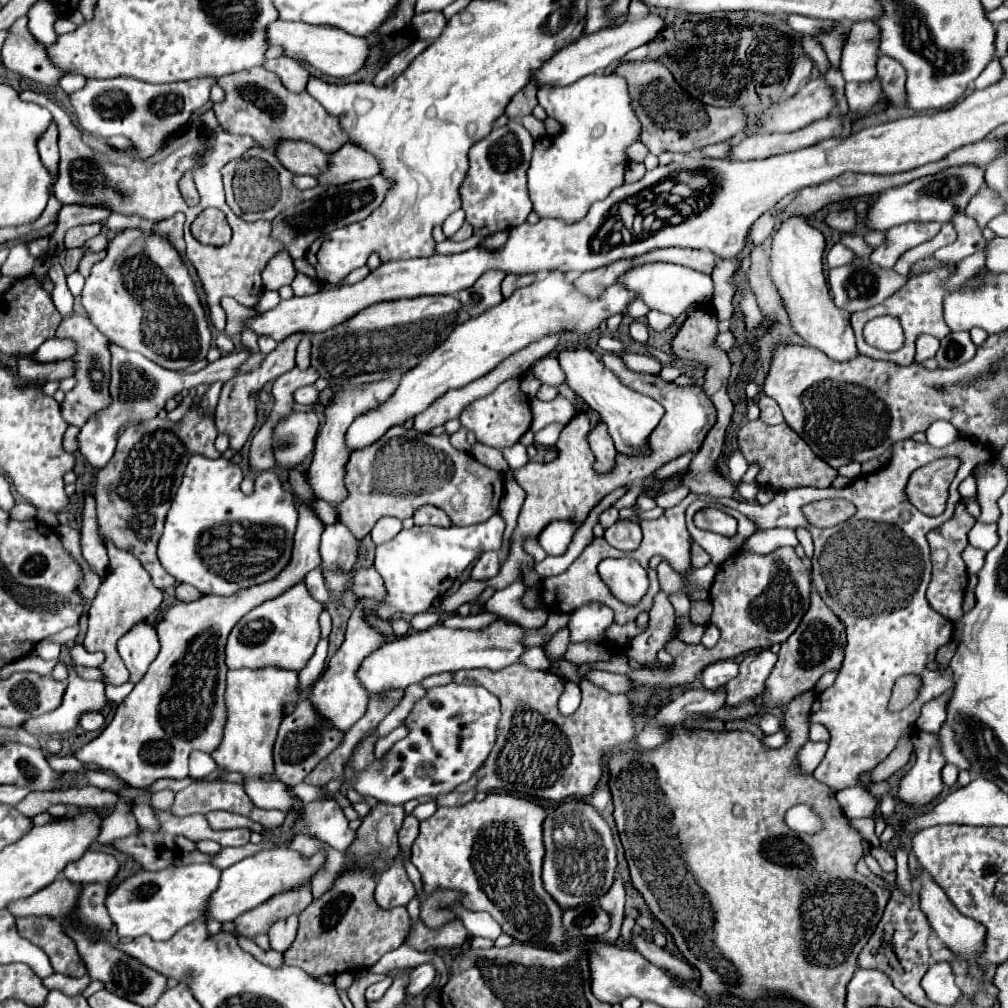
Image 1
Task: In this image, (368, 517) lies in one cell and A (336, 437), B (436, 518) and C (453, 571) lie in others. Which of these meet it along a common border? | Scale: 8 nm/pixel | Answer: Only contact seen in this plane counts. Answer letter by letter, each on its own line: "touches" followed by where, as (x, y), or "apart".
A: touches (344, 480)
B: touches (437, 508)
C: touches (475, 524)

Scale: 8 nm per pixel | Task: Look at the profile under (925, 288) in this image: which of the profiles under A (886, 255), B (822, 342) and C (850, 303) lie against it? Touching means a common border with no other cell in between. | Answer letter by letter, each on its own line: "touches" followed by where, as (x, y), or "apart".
A: apart
B: touches (854, 335)
C: touches (885, 299)

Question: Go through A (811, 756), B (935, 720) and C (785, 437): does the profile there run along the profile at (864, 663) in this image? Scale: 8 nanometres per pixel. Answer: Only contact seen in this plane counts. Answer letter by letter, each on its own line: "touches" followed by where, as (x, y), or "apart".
A: touches (823, 758)
B: touches (927, 703)
C: touches (807, 486)

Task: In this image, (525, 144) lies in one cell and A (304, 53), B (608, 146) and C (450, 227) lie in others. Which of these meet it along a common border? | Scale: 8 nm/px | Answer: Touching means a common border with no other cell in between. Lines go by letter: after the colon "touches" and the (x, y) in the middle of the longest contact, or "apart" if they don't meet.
A: apart
B: touches (526, 177)
C: touches (464, 214)

